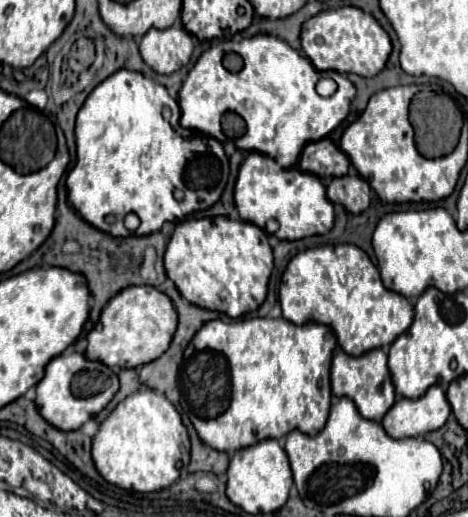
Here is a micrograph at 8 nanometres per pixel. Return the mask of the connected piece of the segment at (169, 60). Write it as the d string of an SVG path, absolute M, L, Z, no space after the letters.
M179 25L169 29L149 29L139 43L139 53L153 71L171 75L189 63L193 39Z

